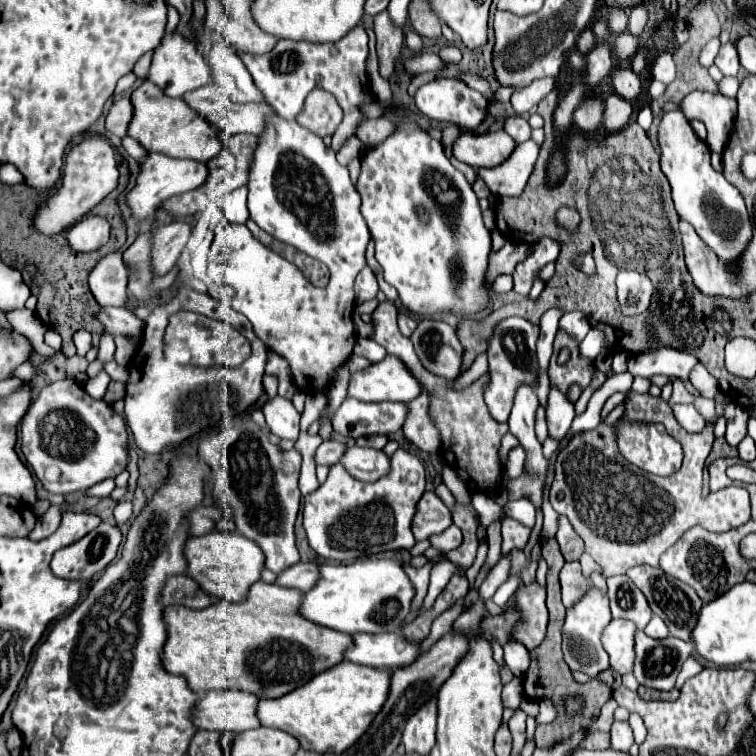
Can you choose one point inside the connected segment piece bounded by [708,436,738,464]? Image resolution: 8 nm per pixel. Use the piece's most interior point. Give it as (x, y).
(721, 448)

